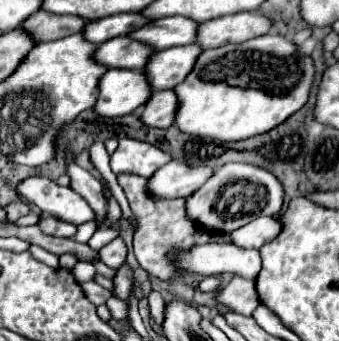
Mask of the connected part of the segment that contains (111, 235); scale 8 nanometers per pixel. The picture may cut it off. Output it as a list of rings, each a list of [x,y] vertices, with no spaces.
[[[108,228],[108,230],[98,230],[98,232],[90,238],[88,246],[90,246],[92,250],[100,250],[102,246],[106,246],[106,244],[110,244],[114,238],[118,238],[118,234],[120,234],[120,232],[116,232],[114,228]]]

